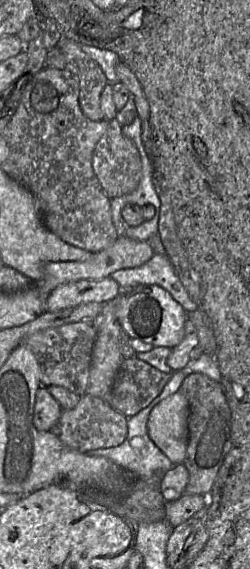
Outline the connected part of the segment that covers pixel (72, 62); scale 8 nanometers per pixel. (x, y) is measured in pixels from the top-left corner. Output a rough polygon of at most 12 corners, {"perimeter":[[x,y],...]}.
{"perimeter":[[62,37],[45,66],[79,81],[82,112],[104,119],[101,93],[108,81],[81,44]]}

